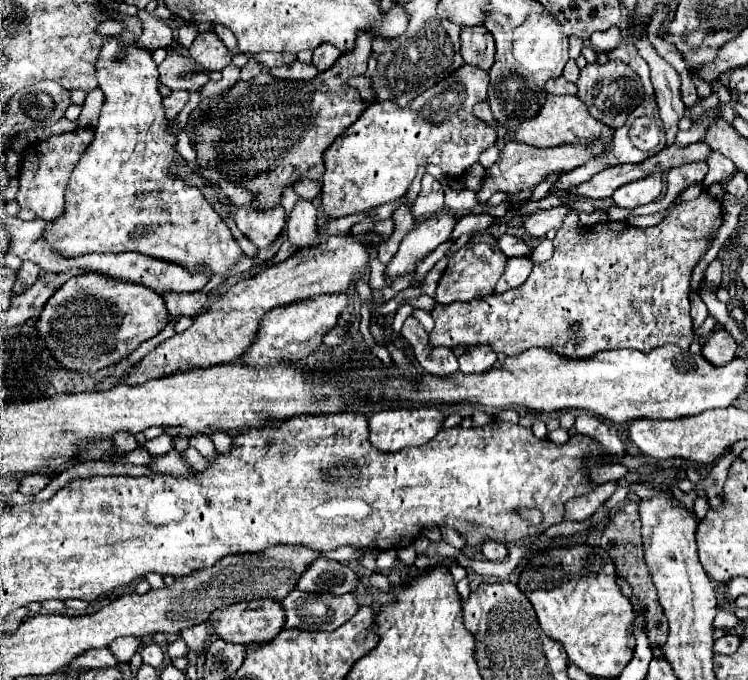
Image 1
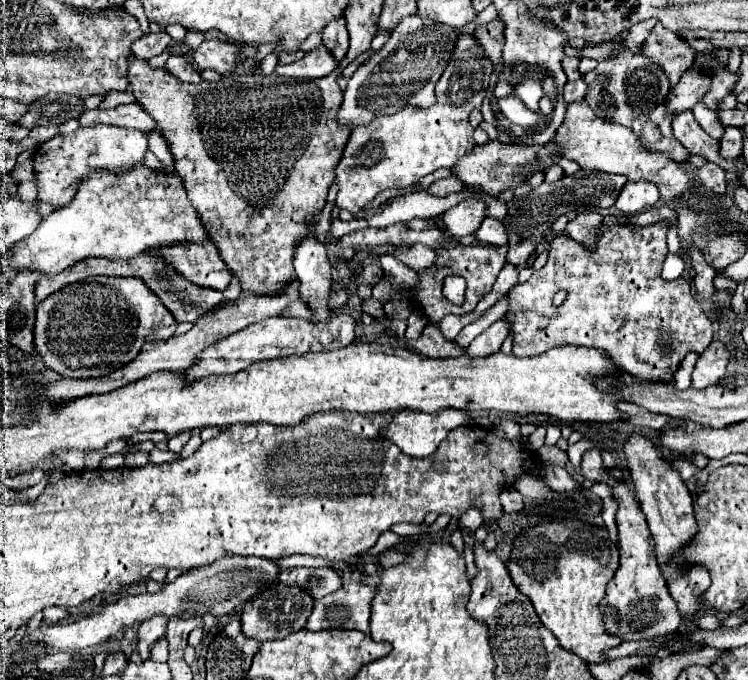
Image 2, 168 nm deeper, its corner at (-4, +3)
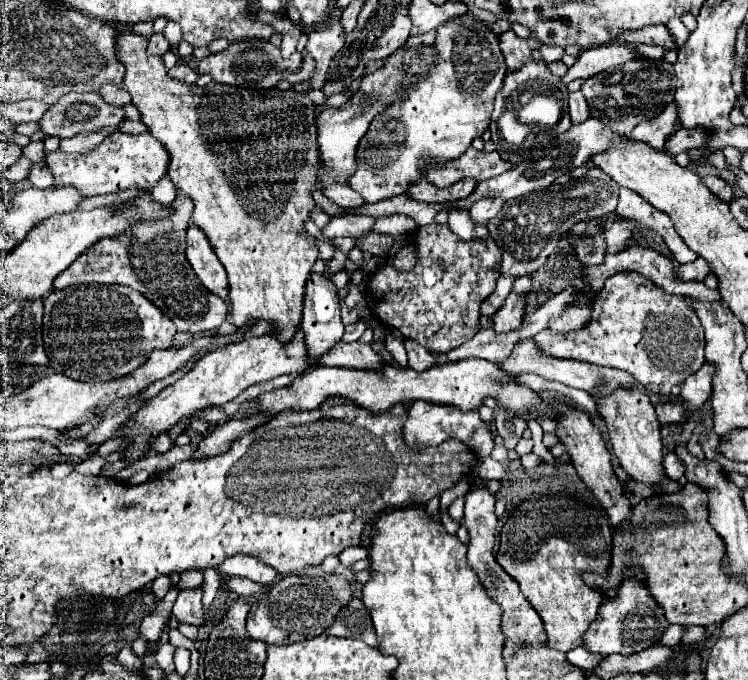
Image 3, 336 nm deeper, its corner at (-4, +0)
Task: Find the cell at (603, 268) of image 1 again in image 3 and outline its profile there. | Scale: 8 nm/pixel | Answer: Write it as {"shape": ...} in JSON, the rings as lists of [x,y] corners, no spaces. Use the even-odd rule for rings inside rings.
{"shape":[[[616,273],[612,275],[604,289],[600,289],[598,297],[592,303],[592,323],[580,331],[572,331],[566,335],[552,335],[548,329],[538,333],[534,339],[538,347],[560,359],[576,359],[594,365],[614,367],[628,371],[640,385],[658,395],[670,395],[674,385],[680,385],[686,377],[696,373],[704,365],[704,329],[696,311],[690,307],[686,297],[670,295],[656,287],[648,277],[638,273]]]}

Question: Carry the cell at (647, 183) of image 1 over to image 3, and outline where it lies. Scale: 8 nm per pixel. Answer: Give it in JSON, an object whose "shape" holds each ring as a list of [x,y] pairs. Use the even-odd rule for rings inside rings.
{"shape":[[[620,189],[620,199],[618,199],[618,205],[616,205],[614,213],[620,219],[632,219],[632,221],[638,221],[638,223],[658,231],[660,237],[664,239],[664,243],[668,245],[668,249],[676,255],[678,263],[690,263],[698,257],[694,251],[688,249],[688,245],[676,233],[674,225],[672,225],[672,219],[666,213],[652,207],[640,195],[636,195],[628,189]]]}

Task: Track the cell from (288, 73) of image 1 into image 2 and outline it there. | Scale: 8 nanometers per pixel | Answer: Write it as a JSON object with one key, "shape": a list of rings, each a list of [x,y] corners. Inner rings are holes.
{"shape":[[[320,46],[312,52],[306,52],[304,58],[294,64],[278,64],[276,74],[290,78],[320,78],[328,76],[336,66],[338,62],[332,58],[332,54],[324,46]]]}

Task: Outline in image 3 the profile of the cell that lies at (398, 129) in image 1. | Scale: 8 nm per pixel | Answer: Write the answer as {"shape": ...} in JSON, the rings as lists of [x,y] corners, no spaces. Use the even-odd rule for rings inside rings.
{"shape":[[[468,11],[466,15],[446,21],[446,25],[440,25],[440,29],[436,29],[434,49],[438,53],[434,69],[430,69],[426,77],[410,83],[410,89],[404,93],[404,97],[400,97],[400,101],[394,101],[388,109],[384,109],[384,113],[380,113],[380,117],[370,123],[368,137],[360,141],[360,149],[356,153],[358,169],[350,177],[350,187],[358,191],[366,199],[366,203],[376,203],[404,193],[408,185],[422,179],[420,165],[424,161],[434,159],[438,163],[444,163],[460,157],[476,137],[482,137],[482,133],[490,125],[496,93],[502,89],[504,77],[508,73],[504,55],[498,45],[498,35]]]}

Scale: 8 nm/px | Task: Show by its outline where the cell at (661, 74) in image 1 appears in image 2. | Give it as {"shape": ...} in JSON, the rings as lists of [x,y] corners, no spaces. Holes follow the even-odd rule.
{"shape":[[[684,110],[684,114],[676,114],[676,118],[672,120],[672,130],[676,140],[682,142],[682,146],[690,152],[690,154],[700,154],[710,162],[720,164],[724,170],[732,168],[730,160],[722,160],[718,156],[718,140],[710,138],[694,120],[690,110]]]}

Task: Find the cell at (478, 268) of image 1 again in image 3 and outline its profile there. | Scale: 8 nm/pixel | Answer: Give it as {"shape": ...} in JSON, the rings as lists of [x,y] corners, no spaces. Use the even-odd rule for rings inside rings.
{"shape":[[[438,221],[426,227],[418,227],[410,243],[416,245],[418,263],[412,271],[398,271],[392,261],[386,261],[384,267],[378,269],[368,281],[368,307],[384,325],[398,329],[404,339],[414,339],[432,353],[448,353],[458,345],[470,341],[480,329],[480,303],[494,291],[500,277],[500,247],[492,241],[492,237],[472,241],[458,239],[446,223]]]}

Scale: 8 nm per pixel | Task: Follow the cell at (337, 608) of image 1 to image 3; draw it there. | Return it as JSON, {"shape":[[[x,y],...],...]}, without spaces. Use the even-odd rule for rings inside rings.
{"shape":[[[352,599],[352,603],[344,609],[340,609],[340,613],[334,619],[334,625],[326,631],[328,635],[334,637],[350,637],[350,639],[362,639],[364,643],[378,647],[378,639],[376,639],[376,631],[374,625],[370,621],[370,615],[364,607],[364,603],[360,599]]]}

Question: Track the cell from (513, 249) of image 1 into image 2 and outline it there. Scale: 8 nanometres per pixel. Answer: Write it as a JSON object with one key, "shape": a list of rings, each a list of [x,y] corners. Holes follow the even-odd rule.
{"shape":[[[486,218],[480,228],[476,230],[476,240],[478,242],[488,242],[488,244],[496,244],[496,246],[506,246],[508,236],[506,236],[506,226],[496,220],[496,218]]]}

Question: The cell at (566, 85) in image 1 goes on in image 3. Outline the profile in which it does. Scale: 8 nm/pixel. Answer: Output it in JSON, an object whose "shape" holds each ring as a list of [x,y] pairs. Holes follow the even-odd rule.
{"shape":[[[578,91],[578,93],[570,93],[568,97],[568,109],[570,109],[570,117],[572,117],[572,123],[582,123],[590,117],[590,111],[588,111],[588,103],[584,99],[584,95]]]}

